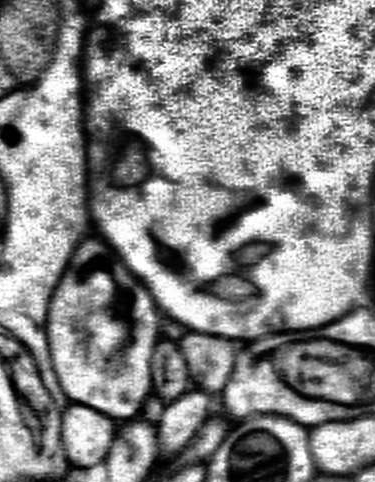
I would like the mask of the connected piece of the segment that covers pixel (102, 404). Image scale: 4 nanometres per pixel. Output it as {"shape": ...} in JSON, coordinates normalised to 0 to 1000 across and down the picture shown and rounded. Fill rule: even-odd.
{"shape":[[[235,498],[208,512],[200,533],[203,554],[216,554],[216,566],[208,573],[176,571],[163,595],[141,612],[141,629],[131,633],[131,726],[144,749],[163,747],[163,766],[152,780],[173,795],[195,838],[264,851],[304,876],[355,876],[373,865],[365,861],[373,859],[397,811],[405,805],[411,811],[413,805],[413,741],[424,730],[424,641],[397,600],[368,585],[341,556],[259,539],[269,531],[269,515],[253,500]]]}

